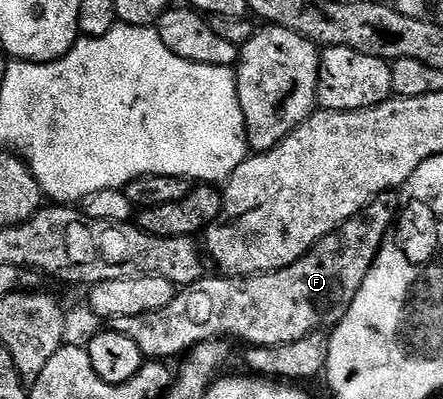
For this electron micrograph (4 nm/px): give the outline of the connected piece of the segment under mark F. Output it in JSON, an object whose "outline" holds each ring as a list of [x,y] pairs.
{"outline":[[[394,192],[382,193],[360,213],[317,241],[304,257],[297,259],[297,263],[275,273],[257,273],[254,277],[204,275],[196,285],[180,288],[173,303],[169,303],[169,307],[161,307],[161,311],[149,311],[149,315],[129,315],[129,319],[113,319],[109,323],[110,332],[129,335],[129,339],[141,347],[144,358],[179,359],[196,345],[212,339],[244,341],[242,344],[247,347],[278,347],[285,343],[297,343],[297,339],[305,339],[305,335],[334,330],[341,319],[345,319],[357,291],[361,291],[361,283],[365,283],[365,275],[369,275],[379,248],[395,223],[398,207],[399,199]]]}

